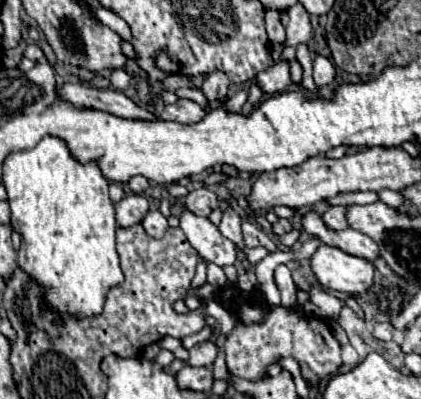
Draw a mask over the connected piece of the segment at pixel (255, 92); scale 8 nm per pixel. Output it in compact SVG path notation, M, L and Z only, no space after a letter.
M252 82L252 86L250 86L250 98L248 98L248 102L242 106L242 114L250 114L252 112L252 108L258 104L258 102L262 102L264 100L264 92L262 92L262 88L256 84L256 82Z

